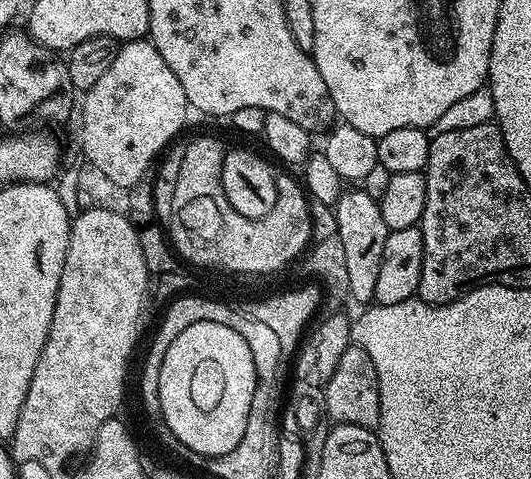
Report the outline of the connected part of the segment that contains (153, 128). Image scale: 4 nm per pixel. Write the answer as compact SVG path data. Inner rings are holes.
M135 40L123 42L117 47L115 59L105 69L104 76L81 95L80 114L81 110L82 158L100 168L113 183L129 188L147 177L159 155L177 139L174 137L177 136L178 129L186 122L188 103L184 96L184 88L180 88L180 80L176 80L172 68L164 64L164 56L156 52L149 40Z

